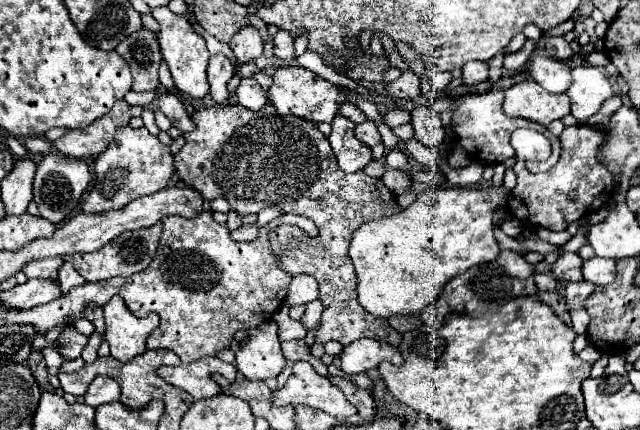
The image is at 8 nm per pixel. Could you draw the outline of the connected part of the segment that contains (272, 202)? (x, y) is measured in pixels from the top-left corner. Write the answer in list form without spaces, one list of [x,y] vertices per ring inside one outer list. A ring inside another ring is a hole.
[[[270,102],[258,112],[240,104],[204,108],[192,114],[192,122],[196,130],[186,134],[186,144],[174,156],[176,176],[186,186],[200,192],[206,200],[226,196],[240,218],[274,206],[284,214],[294,212],[316,222],[320,234],[314,244],[282,260],[282,270],[290,276],[306,272],[318,280],[324,312],[316,342],[338,340],[346,346],[360,338],[374,338],[398,346],[402,334],[388,320],[364,312],[356,300],[356,272],[348,256],[350,238],[358,226],[400,210],[396,196],[386,186],[382,188],[382,180],[370,178],[362,170],[344,174],[336,164],[328,138],[316,124],[298,116],[280,116]]]

